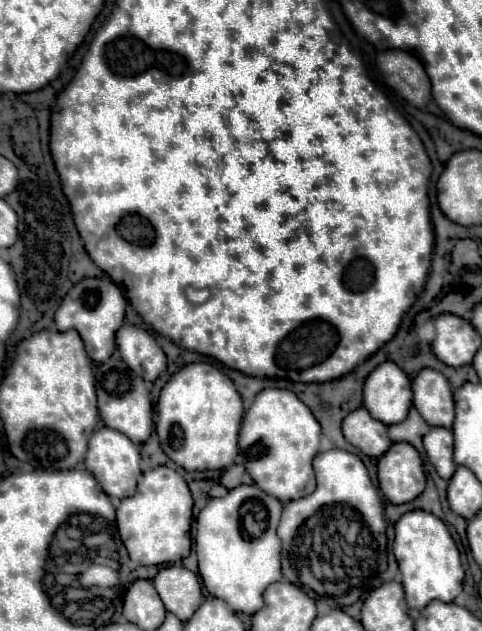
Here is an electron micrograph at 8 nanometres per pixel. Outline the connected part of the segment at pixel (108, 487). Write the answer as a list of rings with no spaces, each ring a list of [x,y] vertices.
[[[100,428],[88,440],[86,468],[96,476],[102,490],[112,498],[126,498],[134,494],[138,476],[140,476],[140,450],[138,446],[118,430]]]

